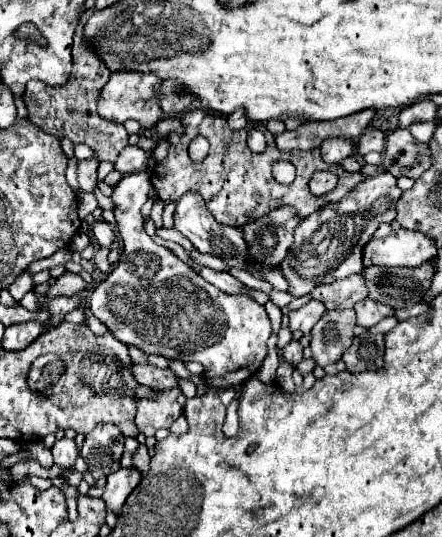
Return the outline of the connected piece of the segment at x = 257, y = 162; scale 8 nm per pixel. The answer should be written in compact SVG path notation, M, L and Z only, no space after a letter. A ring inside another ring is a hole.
M202 109L194 111L194 113L186 113L182 115L182 125L184 125L184 135L168 135L166 141L170 143L169 152L166 161L160 161L152 175L150 181L158 193L158 199L164 203L172 203L178 201L187 191L196 191L204 197L208 211L214 215L216 221L220 221L222 225L230 225L230 227L242 227L246 225L250 219L260 219L266 213L270 213L272 209L276 209L278 205L294 205L298 209L298 213L302 213L302 217L308 217L310 213L318 211L320 207L332 203L332 201L340 201L342 197L346 197L360 181L364 181L364 177L360 173L348 173L344 171L340 165L326 165L320 159L318 149L312 151L298 151L298 153L282 153L276 145L274 145L274 137L270 131L266 131L264 123L250 123L246 129L234 133L228 125L226 125L226 117L224 115L216 115L216 113L206 113ZM250 129L260 129L266 135L266 151L264 153L252 153L246 145L246 135ZM202 135L210 141L210 153L202 163L194 163L188 157L188 145L190 141ZM278 159L286 159L290 163L294 163L296 167L296 179L290 185L280 185L274 181L272 177L272 163ZM318 163L324 165L326 171L332 171L338 175L338 187L322 197L314 197L308 189L308 181L314 175L314 171L318 171Z

